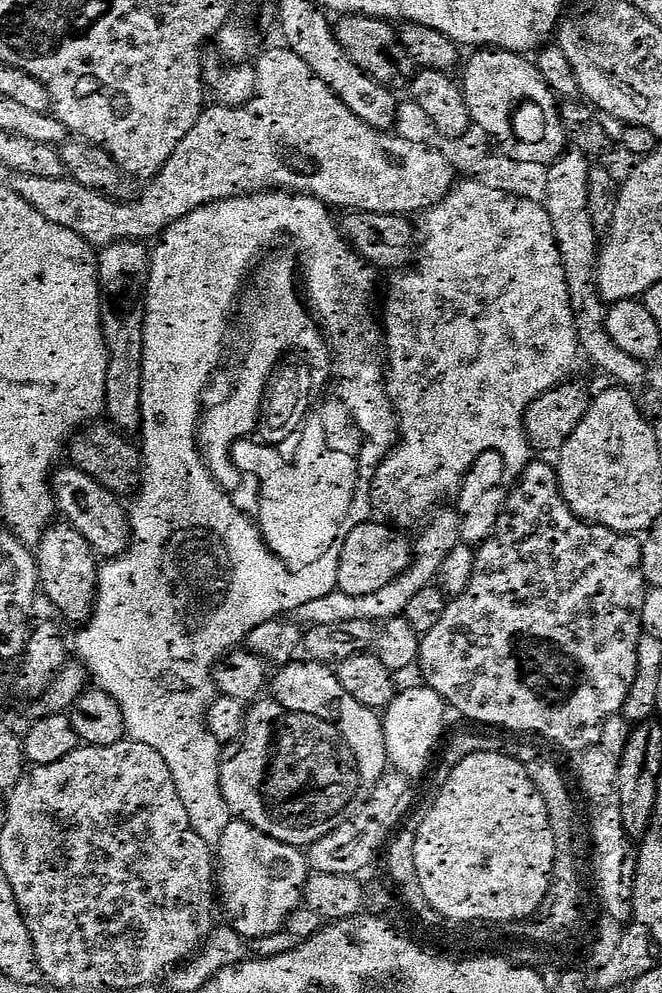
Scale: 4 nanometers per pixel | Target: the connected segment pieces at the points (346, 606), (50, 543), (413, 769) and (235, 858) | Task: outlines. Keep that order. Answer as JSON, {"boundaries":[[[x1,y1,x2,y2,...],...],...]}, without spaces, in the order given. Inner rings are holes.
{"boundaries":[[[455,507,440,508,427,517,424,529,417,534,416,540,411,545,411,564,404,572,398,574,388,585,381,589,374,590,370,594,346,594,339,590,333,590,321,594,318,598,310,598,310,602,302,602,290,613,291,619,301,626,309,624,321,624,322,622,350,622,351,620,370,620,383,622,392,616,403,613,406,602,410,597,422,590,422,586,433,583,436,571,442,566,442,558,454,550,456,544,461,543,460,519,461,514],[428,524,428,525,427,525]],[[53,523,35,547,38,584,43,595,45,592,56,603,57,610,64,612,66,619,73,620,76,626,80,626,91,619,96,606,98,560,86,538,78,534,73,524,59,523]],[[422,684,412,690,397,692,392,697,391,702,383,709,381,724,389,765,395,771,415,778,425,767,425,770,429,767,430,752,444,726,444,712,446,713,446,705,441,696]],[[239,818,229,819,226,830,222,830,222,838,214,845,214,880,218,885,218,896,224,899,224,908,236,923,234,931,243,938,268,936,282,928,301,903,302,889,309,875,305,853,297,845,282,842]]]}

